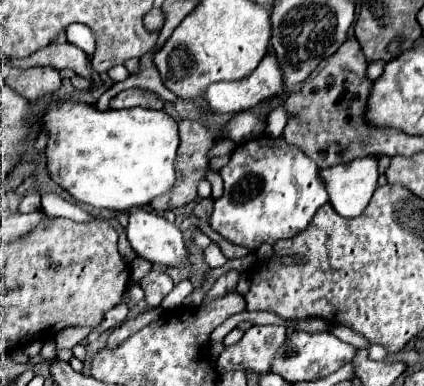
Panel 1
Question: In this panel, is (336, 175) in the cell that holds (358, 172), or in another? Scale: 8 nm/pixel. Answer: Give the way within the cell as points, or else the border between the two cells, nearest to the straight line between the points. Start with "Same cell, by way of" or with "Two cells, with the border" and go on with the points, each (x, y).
Same cell, by way of (347, 176)

